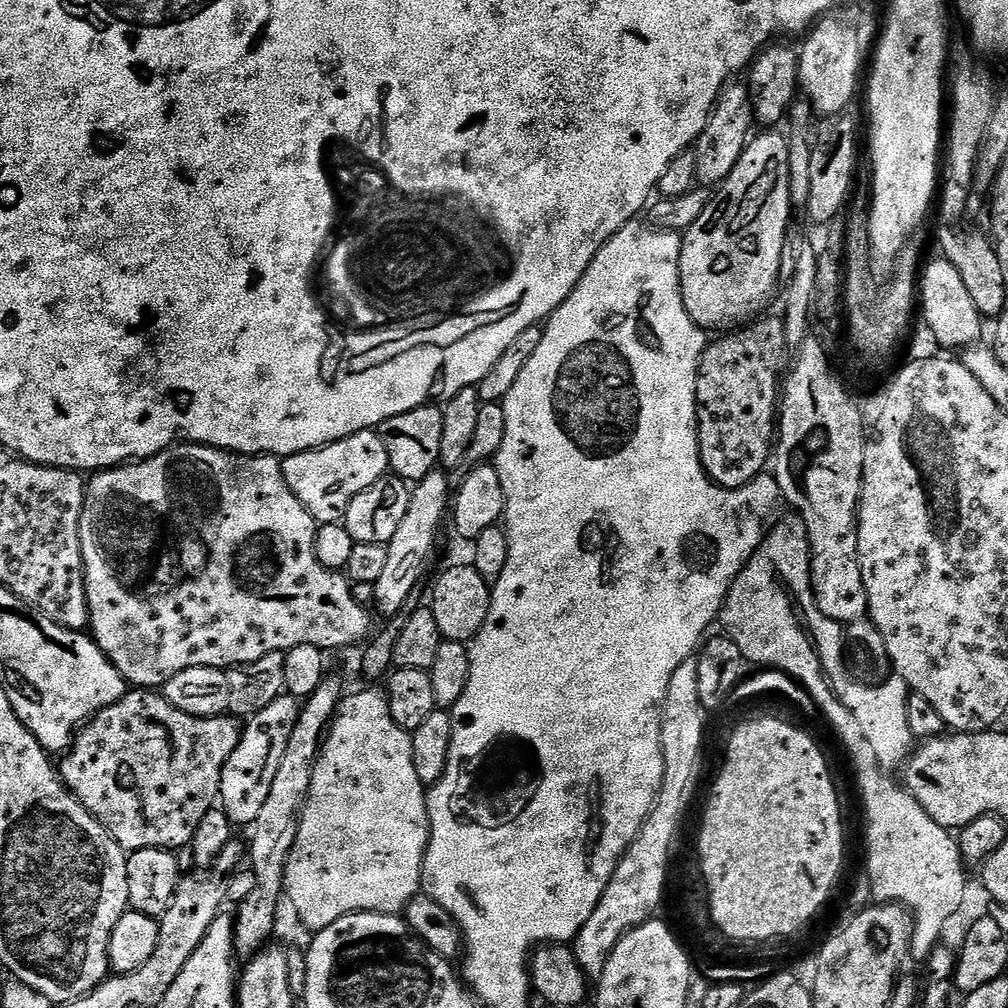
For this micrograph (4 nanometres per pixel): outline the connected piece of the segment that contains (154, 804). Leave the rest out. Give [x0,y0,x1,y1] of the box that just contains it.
[58,690,242,854]

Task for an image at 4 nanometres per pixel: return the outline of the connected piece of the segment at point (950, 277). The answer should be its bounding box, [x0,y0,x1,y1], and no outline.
[918,258,985,350]

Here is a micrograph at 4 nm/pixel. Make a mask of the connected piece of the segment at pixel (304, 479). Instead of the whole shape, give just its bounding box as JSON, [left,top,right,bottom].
[282,430,390,525]

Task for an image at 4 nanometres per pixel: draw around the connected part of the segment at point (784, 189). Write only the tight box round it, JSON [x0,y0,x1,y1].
[682,130,794,334]

